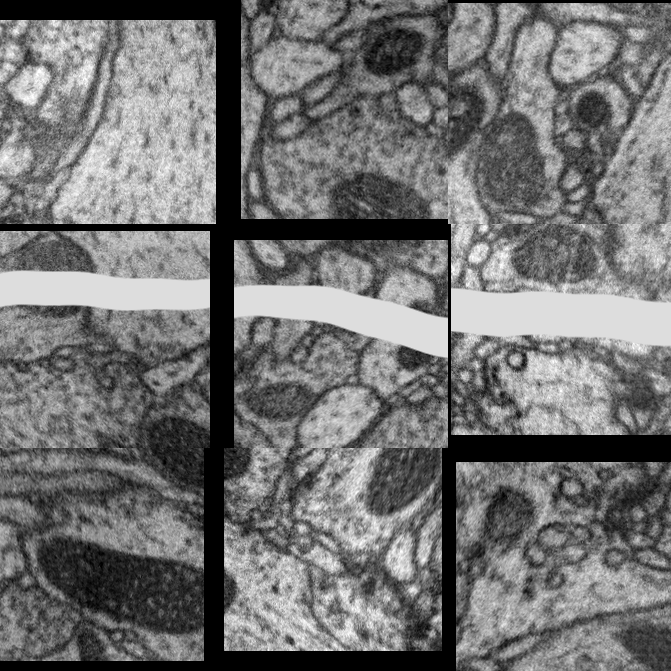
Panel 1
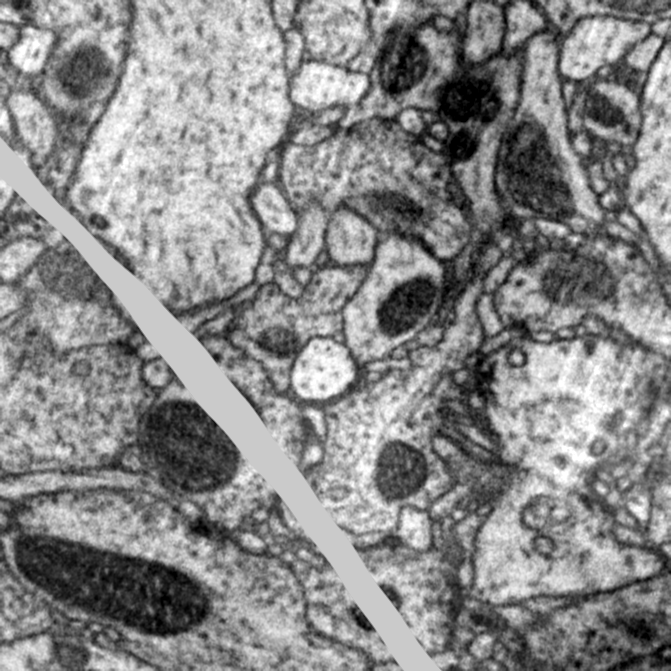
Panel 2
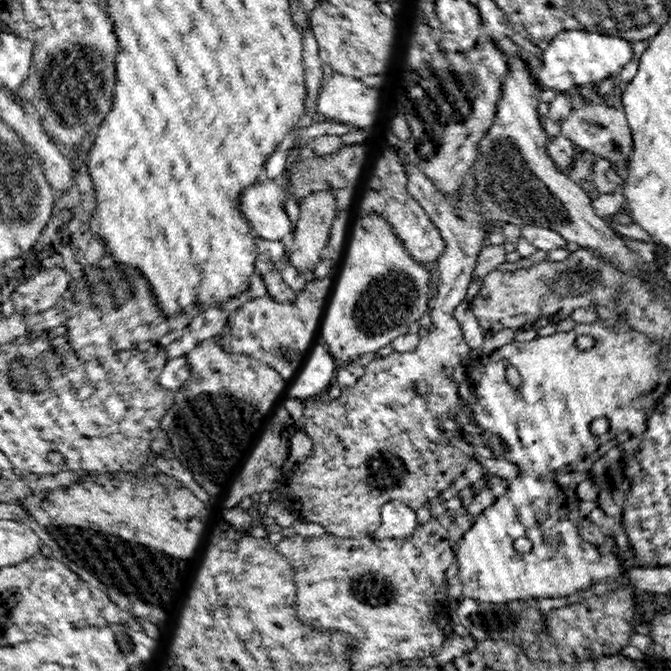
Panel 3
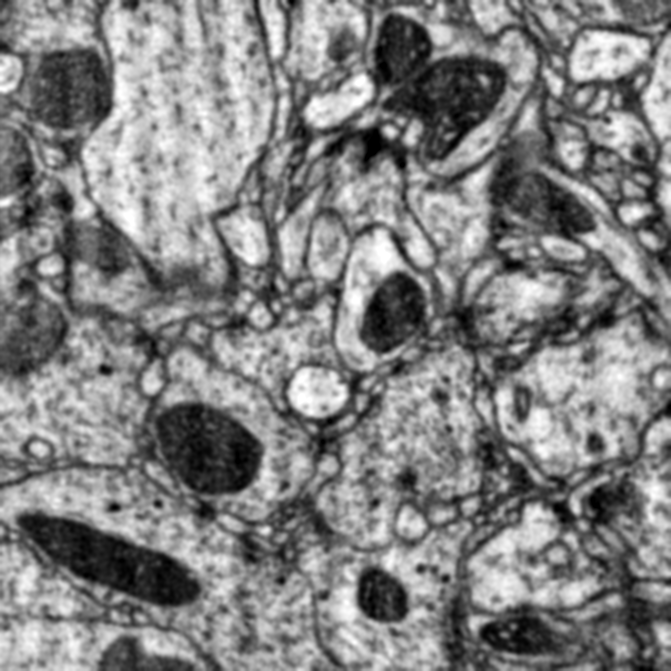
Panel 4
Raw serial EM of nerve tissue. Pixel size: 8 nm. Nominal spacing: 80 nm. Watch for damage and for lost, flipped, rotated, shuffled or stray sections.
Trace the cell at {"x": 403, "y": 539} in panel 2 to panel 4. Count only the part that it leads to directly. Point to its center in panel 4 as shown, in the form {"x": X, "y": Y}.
{"x": 411, "y": 524}

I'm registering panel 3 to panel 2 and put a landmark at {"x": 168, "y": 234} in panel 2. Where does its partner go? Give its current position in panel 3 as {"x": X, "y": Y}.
{"x": 174, "y": 252}

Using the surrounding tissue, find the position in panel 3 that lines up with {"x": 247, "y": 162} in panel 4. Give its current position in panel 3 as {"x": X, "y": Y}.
{"x": 267, "y": 137}

